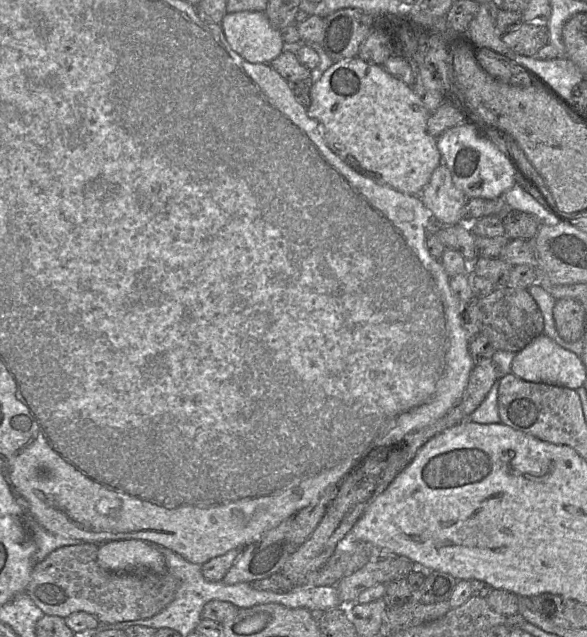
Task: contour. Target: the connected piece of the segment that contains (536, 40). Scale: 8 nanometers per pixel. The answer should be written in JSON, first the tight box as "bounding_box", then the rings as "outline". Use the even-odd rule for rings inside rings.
{"bounding_box":[501,22,550,57],"outline":[[[523,22],[517,30],[502,36],[501,40],[515,53],[533,57],[549,44],[550,32],[547,25],[531,25]]]}

